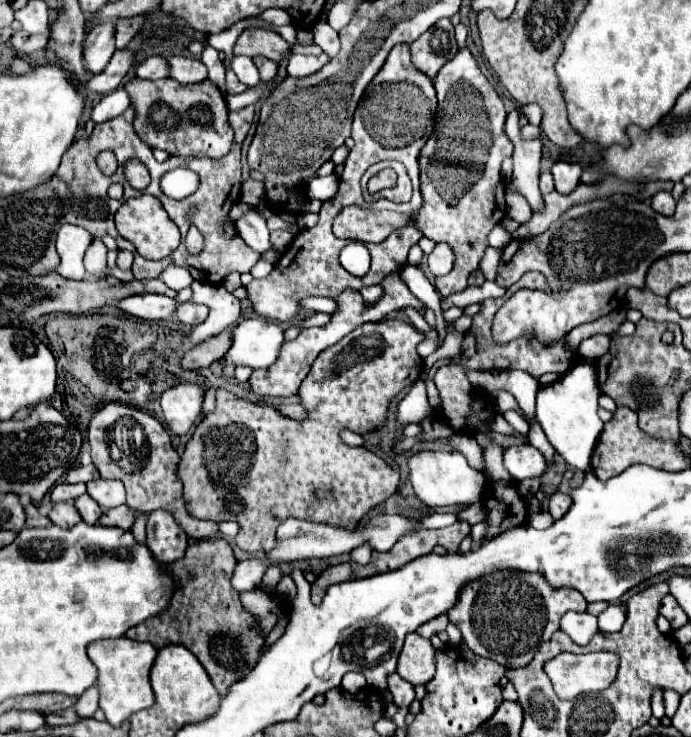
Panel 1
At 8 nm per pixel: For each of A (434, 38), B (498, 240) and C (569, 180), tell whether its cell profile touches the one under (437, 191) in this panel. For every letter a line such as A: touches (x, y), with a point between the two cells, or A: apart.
A: touches (445, 64)
B: touches (488, 233)
C: apart

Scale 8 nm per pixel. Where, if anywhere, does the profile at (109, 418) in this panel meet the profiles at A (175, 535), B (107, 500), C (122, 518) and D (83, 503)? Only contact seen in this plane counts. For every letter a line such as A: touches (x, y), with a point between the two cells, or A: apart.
A: touches (174, 520)
B: touches (121, 481)
C: touches (129, 508)
D: apart

